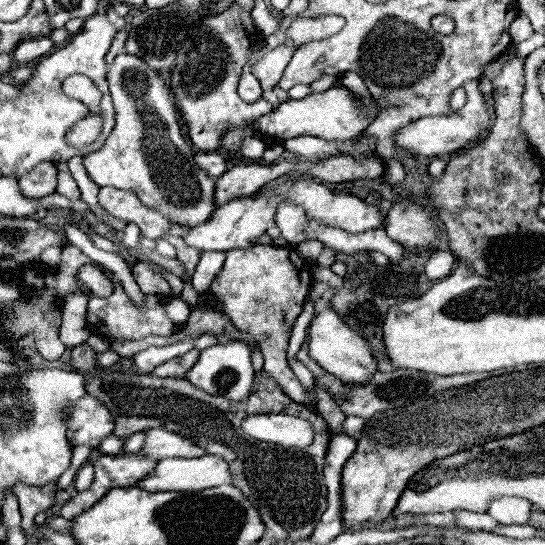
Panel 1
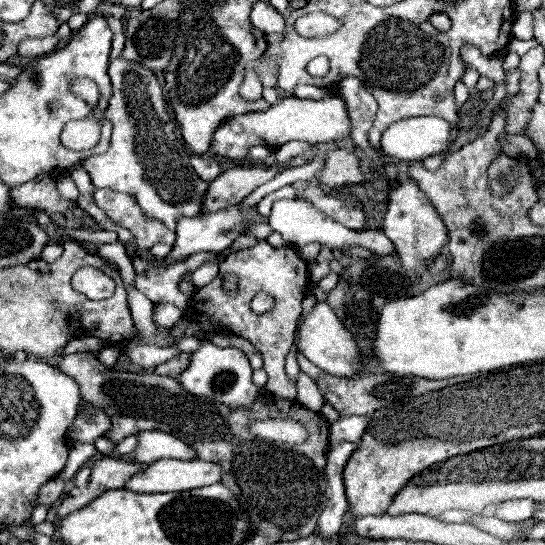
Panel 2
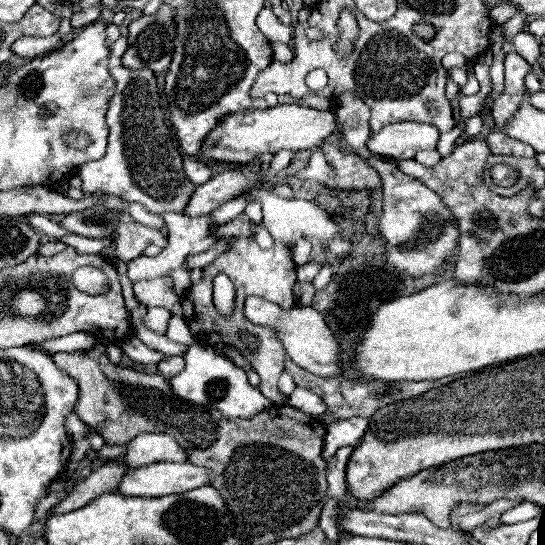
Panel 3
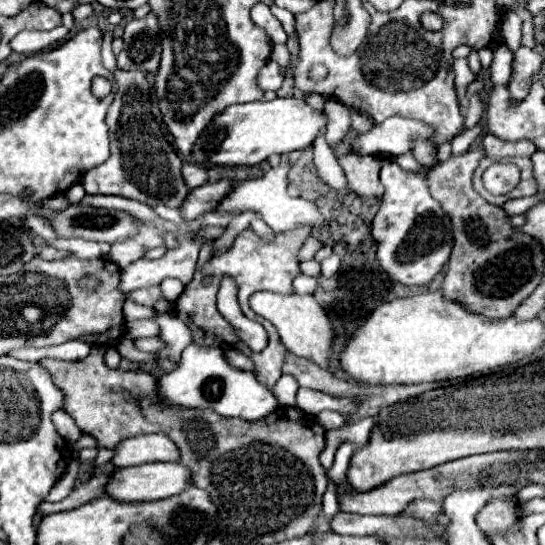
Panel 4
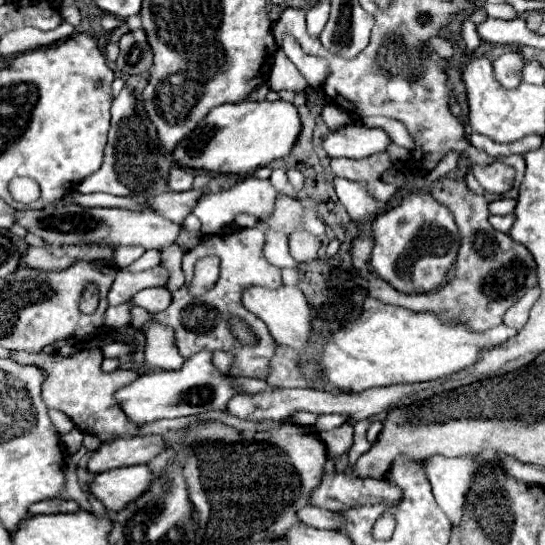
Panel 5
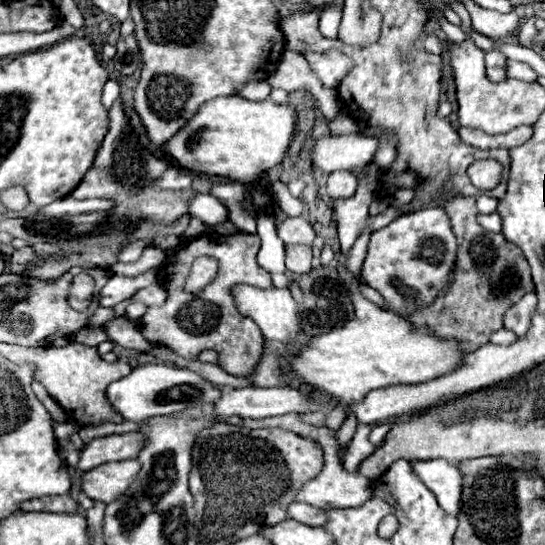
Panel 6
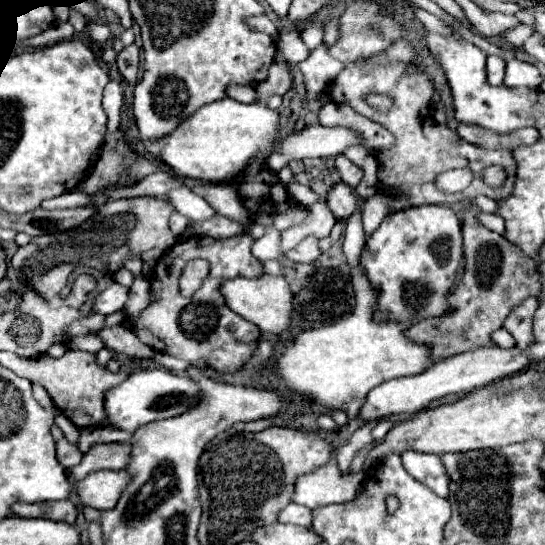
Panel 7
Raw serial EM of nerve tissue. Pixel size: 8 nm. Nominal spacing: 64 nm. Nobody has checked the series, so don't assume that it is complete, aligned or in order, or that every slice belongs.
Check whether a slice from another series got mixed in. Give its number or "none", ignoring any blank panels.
none

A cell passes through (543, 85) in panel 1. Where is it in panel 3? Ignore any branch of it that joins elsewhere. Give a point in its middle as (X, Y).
(544, 101)

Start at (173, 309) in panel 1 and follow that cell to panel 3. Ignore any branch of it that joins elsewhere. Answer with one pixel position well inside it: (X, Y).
(158, 318)

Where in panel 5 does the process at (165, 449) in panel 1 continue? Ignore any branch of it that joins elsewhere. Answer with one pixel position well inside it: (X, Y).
(125, 452)

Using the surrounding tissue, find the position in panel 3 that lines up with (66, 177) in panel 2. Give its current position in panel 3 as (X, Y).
(61, 178)

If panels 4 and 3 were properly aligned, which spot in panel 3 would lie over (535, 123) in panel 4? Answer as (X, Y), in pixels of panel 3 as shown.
(529, 124)

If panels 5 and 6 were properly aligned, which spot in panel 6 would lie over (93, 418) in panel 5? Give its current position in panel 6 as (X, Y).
(90, 411)

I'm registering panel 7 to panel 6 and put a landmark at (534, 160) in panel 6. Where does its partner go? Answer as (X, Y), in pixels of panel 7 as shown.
(543, 164)

